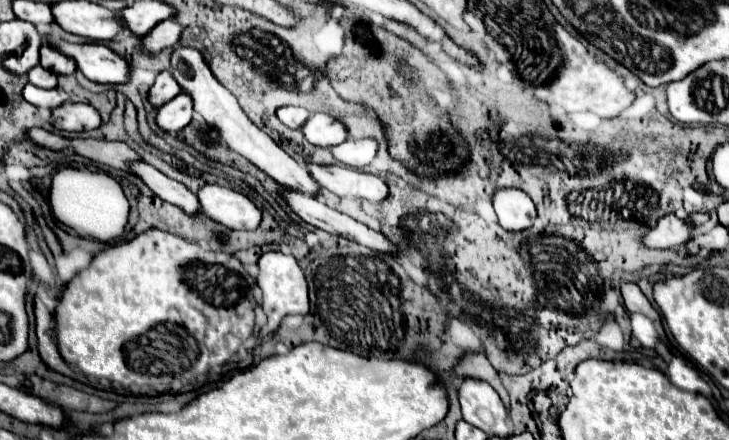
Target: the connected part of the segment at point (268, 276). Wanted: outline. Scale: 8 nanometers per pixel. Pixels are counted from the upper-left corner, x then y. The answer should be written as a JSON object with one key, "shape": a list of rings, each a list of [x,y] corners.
{"shape":[[[268,251],[258,259],[258,277],[256,277],[258,287],[262,289],[262,309],[268,317],[268,323],[260,329],[260,337],[266,337],[274,333],[282,321],[284,315],[290,313],[308,313],[308,283],[298,267],[296,259],[292,255],[286,255],[282,251]]]}

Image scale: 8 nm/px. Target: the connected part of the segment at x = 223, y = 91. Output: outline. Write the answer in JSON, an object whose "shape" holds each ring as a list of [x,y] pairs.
{"shape":[[[190,47],[174,49],[172,75],[178,81],[178,85],[182,87],[182,91],[186,91],[194,99],[194,111],[200,113],[206,119],[206,123],[218,131],[218,137],[222,139],[222,143],[228,145],[228,149],[246,157],[250,163],[254,163],[260,171],[270,175],[280,185],[296,189],[306,195],[312,195],[312,197],[320,195],[320,185],[308,175],[308,171],[304,171],[270,135],[266,135],[262,129],[258,129],[246,117],[246,113],[240,109],[236,97],[214,79],[212,71],[208,69],[200,51],[190,49]]]}

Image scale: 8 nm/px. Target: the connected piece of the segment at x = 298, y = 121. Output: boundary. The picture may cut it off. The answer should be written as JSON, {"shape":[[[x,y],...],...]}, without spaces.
{"shape":[[[280,107],[278,111],[276,111],[276,115],[278,115],[278,119],[286,125],[286,127],[290,127],[290,129],[300,129],[302,125],[304,125],[304,121],[308,119],[308,111],[304,109],[304,107]]]}

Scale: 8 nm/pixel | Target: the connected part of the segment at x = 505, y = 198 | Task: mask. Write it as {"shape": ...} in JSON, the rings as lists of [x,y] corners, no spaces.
{"shape":[[[498,189],[494,195],[494,211],[500,225],[514,233],[532,227],[536,219],[536,207],[532,199],[520,189]]]}

